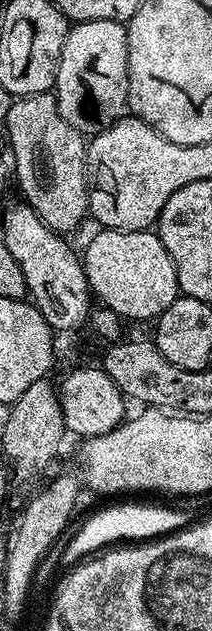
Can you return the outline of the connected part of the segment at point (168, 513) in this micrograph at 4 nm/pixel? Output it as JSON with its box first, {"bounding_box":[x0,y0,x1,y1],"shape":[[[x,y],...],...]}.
{"bounding_box":[63,502,191,566],"shape":[[[135,502],[115,504],[91,515],[80,526],[64,548],[63,560],[67,566],[73,566],[92,554],[97,554],[107,547],[122,542],[146,542],[151,539],[159,539],[161,536],[182,531],[188,527],[190,520],[191,518],[185,511],[175,508]]]}

